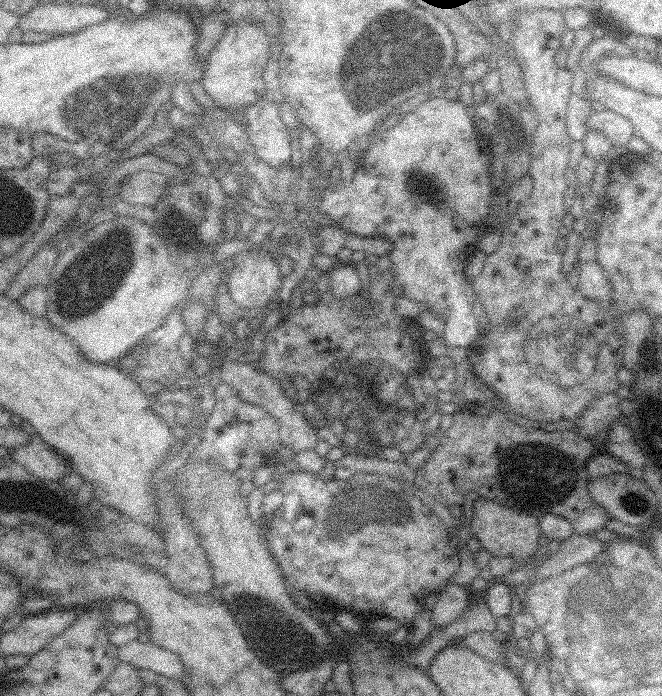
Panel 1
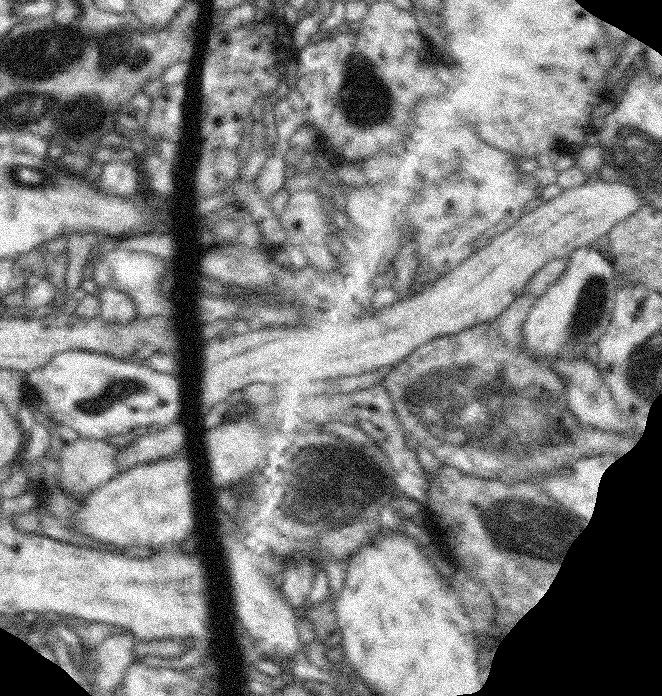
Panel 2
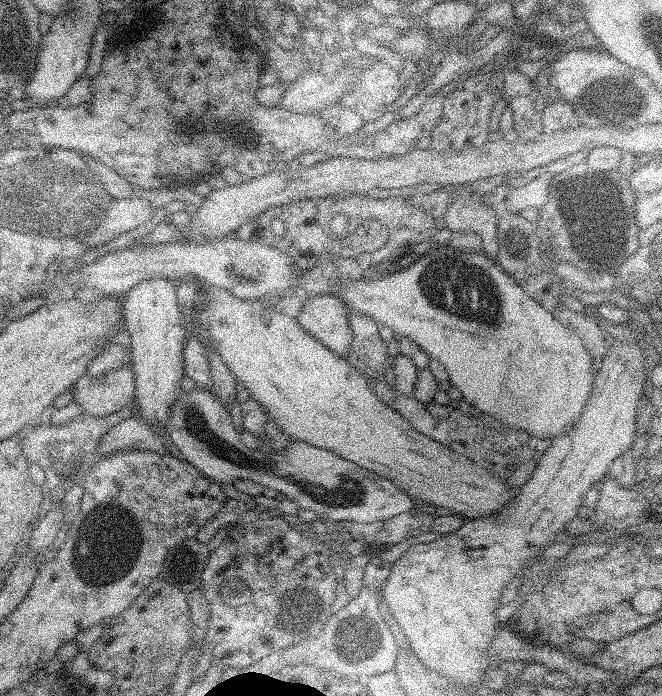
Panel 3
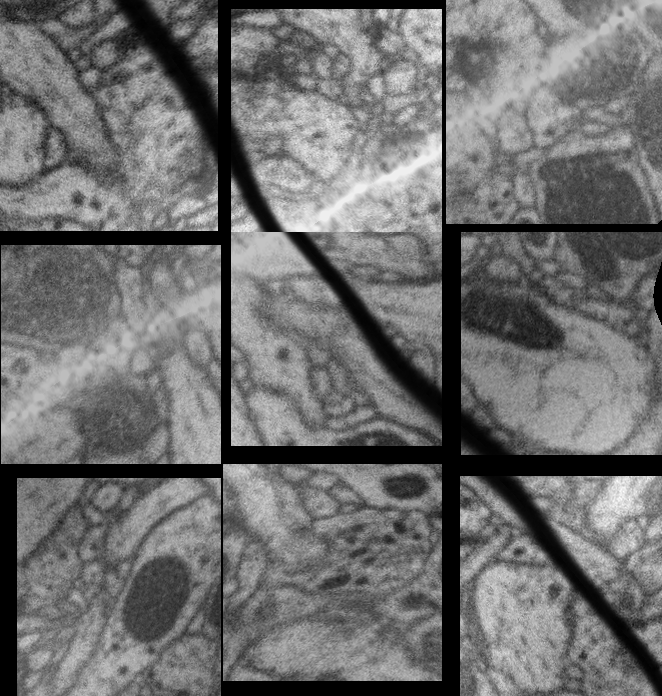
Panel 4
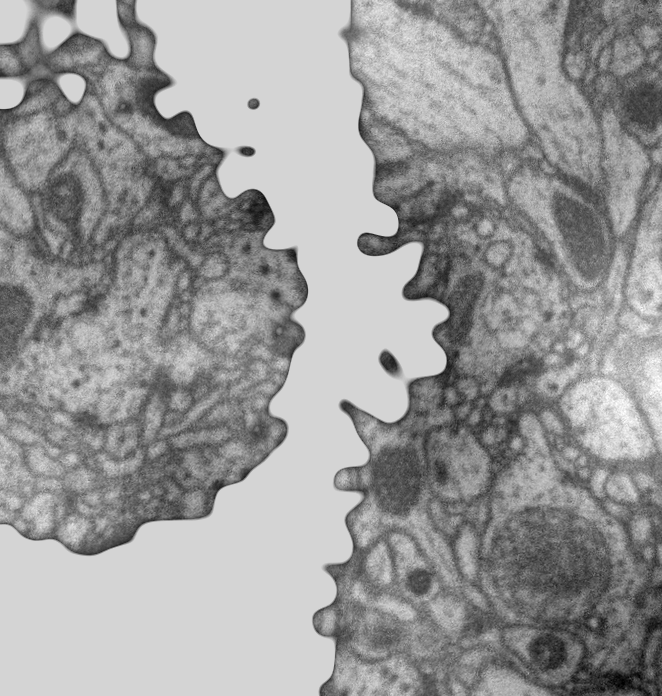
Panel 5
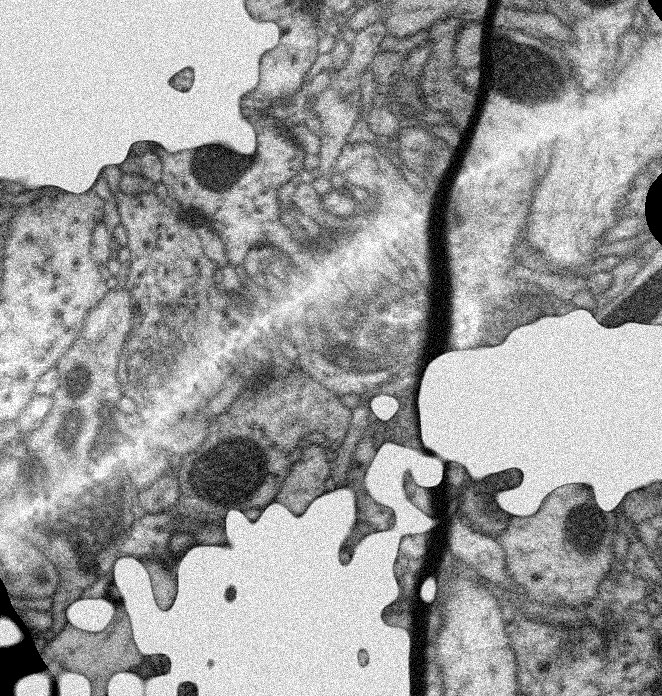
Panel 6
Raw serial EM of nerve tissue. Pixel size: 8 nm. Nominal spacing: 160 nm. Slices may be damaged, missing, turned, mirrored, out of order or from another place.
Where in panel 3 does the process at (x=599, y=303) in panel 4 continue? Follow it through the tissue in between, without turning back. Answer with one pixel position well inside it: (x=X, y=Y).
(x=597, y=344)

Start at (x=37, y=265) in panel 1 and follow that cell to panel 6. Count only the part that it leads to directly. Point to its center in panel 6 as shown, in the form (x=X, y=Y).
(x=406, y=16)

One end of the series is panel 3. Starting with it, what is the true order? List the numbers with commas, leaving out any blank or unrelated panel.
3, 4, 2, 6, 1, 5

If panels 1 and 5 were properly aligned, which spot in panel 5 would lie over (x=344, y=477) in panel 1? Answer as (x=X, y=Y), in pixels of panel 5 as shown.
(x=439, y=278)

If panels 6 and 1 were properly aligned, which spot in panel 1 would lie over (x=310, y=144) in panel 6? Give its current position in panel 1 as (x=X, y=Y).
(x=336, y=214)

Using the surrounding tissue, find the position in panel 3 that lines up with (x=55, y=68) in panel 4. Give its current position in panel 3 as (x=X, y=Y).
(x=92, y=18)

